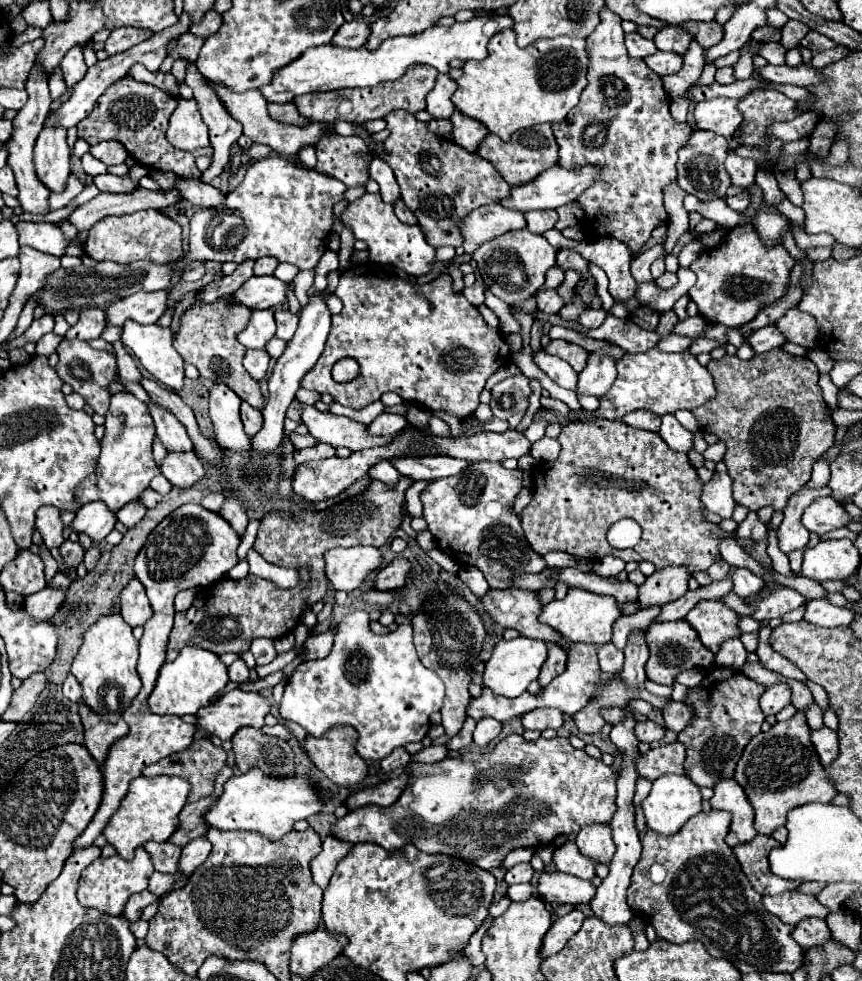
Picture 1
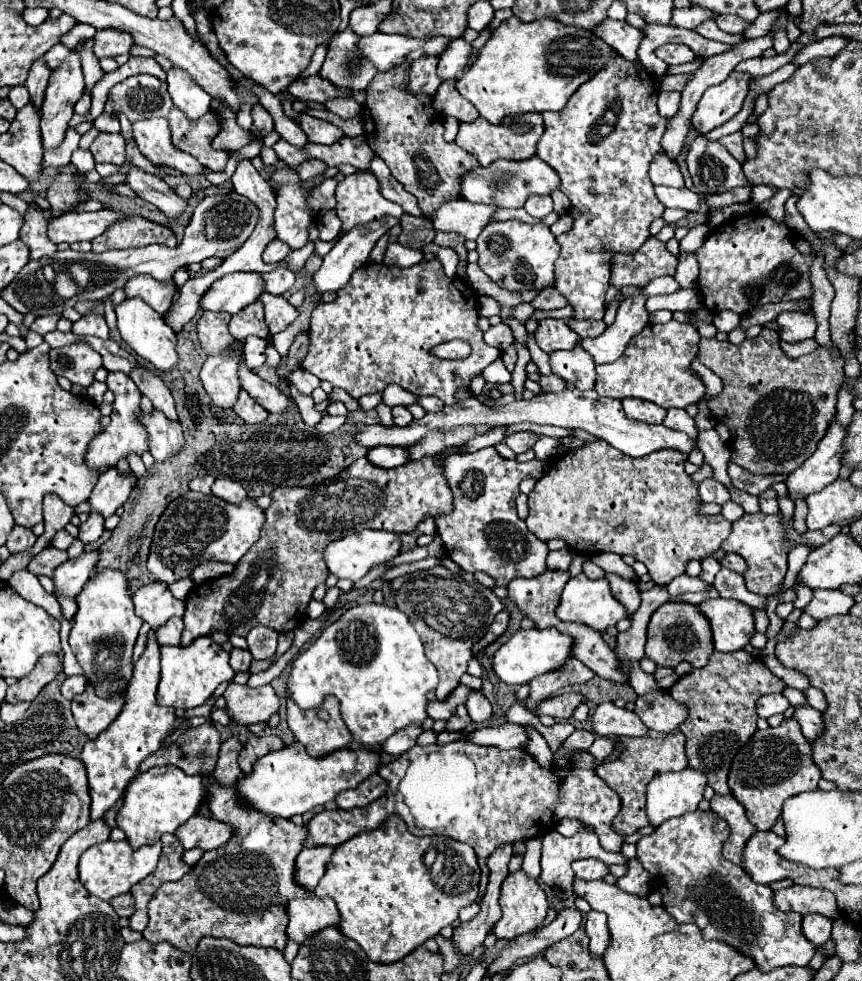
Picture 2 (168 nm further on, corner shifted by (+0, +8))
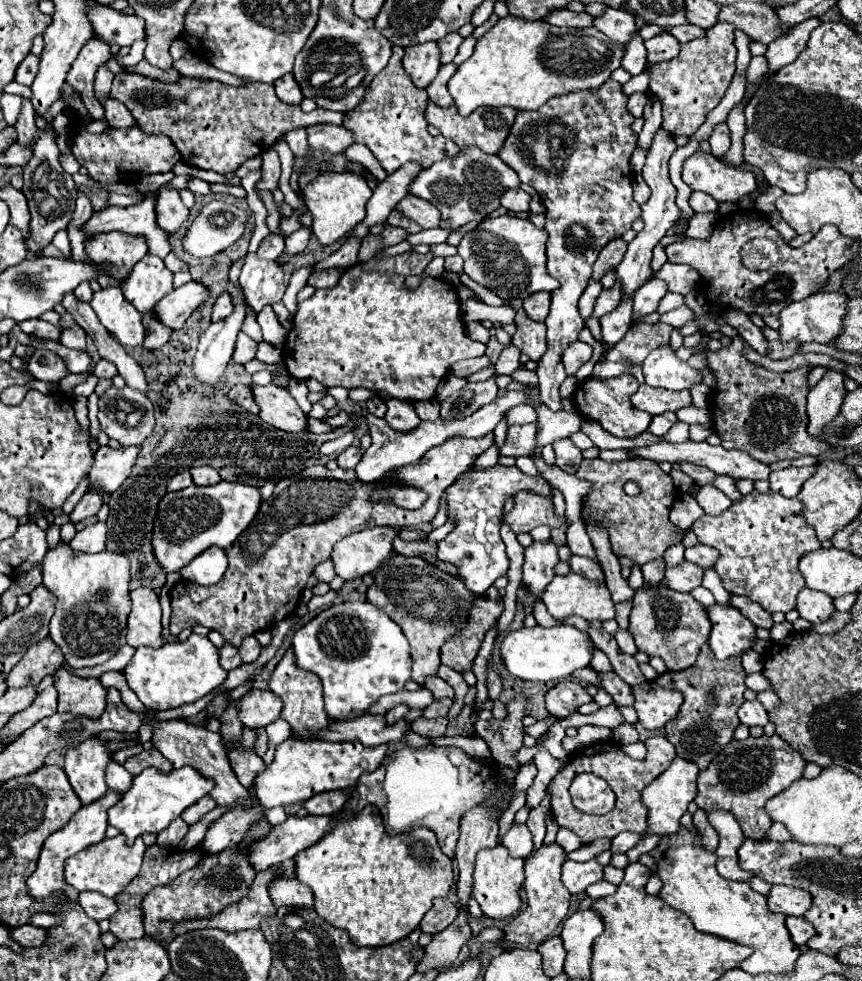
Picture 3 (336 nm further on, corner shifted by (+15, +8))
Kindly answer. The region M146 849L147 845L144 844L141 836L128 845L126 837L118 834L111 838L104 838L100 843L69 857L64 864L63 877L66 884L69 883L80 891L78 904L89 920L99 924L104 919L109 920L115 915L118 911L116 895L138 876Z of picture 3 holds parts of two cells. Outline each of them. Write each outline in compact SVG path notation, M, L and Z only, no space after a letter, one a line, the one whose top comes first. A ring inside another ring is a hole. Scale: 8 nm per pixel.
M121 834L104 838L100 843L91 845L73 857L69 857L64 864L64 880L66 884L69 883L80 892L98 892L106 897L116 898L116 895L138 876L146 849L147 845L144 844L141 836L133 840L130 845L126 837Z
M85 891L79 894L80 908L84 910L85 916L89 917L89 920L96 921L96 924L104 919L109 920L118 911L115 898L106 897L98 892Z

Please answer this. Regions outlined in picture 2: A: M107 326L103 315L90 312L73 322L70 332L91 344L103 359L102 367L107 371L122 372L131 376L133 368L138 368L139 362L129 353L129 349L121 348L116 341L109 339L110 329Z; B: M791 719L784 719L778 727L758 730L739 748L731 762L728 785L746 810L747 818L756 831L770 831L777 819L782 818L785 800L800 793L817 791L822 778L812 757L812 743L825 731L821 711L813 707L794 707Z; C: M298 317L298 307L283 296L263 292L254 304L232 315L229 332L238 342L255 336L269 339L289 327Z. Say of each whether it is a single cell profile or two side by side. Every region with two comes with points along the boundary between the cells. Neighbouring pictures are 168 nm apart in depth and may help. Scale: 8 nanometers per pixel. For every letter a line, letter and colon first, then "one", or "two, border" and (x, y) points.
A: two, border (81, 339), (85, 335), (108, 339)
B: two, border (792, 718), (798, 723), (800, 731), (811, 744)
C: two, border (259, 299), (263, 304), (264, 322), (270, 336)

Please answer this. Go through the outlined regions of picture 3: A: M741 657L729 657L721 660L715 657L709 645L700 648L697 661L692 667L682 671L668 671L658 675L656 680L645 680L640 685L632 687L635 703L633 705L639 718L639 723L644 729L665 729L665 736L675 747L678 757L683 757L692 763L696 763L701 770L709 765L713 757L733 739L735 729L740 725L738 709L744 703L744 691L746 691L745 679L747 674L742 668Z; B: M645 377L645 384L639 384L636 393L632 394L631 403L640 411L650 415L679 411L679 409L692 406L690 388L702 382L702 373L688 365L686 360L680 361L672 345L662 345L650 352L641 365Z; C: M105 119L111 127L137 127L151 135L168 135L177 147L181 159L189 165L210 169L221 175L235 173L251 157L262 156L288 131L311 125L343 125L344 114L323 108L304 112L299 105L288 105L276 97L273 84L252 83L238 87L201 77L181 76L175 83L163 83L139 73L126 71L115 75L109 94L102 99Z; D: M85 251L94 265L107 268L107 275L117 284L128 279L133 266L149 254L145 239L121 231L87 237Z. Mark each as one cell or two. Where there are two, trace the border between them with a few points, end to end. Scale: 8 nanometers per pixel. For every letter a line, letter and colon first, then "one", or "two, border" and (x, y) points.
A: two, border (655, 682), (665, 688), (674, 688), (683, 697), (679, 710), (662, 727)
B: two, border (645, 384), (672, 390), (688, 390)
C: two, border (109, 94), (125, 106), (137, 126)
D: one

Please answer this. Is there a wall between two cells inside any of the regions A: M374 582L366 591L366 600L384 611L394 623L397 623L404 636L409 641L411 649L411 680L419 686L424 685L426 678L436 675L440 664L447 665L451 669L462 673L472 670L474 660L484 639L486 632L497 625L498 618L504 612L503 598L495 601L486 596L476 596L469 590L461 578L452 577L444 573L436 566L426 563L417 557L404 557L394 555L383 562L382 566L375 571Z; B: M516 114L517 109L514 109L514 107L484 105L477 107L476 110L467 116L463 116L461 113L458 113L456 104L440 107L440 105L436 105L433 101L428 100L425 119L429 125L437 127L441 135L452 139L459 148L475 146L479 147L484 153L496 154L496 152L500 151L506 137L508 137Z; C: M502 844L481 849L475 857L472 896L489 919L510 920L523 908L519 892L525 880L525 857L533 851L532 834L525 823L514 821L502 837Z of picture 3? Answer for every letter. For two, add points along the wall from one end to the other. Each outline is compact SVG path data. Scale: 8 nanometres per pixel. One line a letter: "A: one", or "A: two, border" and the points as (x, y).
A: two, border (476, 596), (467, 612), (466, 624), (439, 647), (438, 655), (441, 663)
B: one
C: two, border (501, 844), (514, 856), (524, 858)

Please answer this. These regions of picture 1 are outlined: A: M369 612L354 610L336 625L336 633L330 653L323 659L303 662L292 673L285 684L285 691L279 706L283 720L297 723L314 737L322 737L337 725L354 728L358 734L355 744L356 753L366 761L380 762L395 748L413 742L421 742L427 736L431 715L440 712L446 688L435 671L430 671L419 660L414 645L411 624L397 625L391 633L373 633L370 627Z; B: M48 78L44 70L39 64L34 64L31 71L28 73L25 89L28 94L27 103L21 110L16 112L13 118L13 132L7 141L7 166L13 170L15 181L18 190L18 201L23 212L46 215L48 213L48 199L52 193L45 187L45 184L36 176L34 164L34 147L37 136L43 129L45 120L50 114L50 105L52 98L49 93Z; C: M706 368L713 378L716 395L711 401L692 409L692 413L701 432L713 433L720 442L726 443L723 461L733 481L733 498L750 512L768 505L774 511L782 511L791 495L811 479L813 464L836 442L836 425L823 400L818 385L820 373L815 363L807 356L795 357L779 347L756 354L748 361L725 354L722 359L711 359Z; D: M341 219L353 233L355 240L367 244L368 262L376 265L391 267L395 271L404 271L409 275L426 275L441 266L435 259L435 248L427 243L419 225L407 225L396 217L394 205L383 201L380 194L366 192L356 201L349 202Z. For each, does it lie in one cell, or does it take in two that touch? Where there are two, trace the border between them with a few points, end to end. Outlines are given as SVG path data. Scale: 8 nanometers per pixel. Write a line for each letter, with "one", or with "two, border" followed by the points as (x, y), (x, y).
A: one
B: one
C: one
D: one

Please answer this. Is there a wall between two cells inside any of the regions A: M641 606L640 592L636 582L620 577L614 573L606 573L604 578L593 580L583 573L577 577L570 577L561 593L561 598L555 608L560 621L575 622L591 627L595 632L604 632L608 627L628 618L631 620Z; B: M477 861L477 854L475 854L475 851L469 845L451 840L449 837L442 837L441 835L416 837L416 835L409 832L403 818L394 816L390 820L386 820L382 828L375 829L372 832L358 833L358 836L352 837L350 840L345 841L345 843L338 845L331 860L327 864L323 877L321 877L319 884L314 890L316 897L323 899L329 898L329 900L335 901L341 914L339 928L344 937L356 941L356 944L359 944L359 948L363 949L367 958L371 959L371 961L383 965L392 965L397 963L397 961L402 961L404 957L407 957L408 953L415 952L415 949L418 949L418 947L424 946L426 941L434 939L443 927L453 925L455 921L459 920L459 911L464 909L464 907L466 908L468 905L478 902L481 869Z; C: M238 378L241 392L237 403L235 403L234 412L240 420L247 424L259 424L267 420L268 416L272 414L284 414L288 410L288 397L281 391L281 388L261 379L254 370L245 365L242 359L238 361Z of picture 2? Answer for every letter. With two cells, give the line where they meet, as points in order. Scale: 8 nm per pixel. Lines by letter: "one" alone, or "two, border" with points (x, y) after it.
A: two, border (604, 578), (608, 583), (610, 592), (624, 608), (627, 617)
B: one
C: two, border (241, 389), (256, 402), (271, 414)

